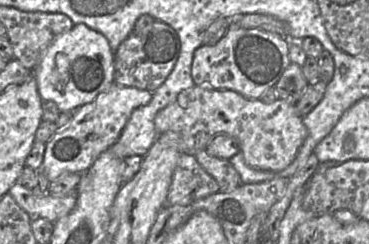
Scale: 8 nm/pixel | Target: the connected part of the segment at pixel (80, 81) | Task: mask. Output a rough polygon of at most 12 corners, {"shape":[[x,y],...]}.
{"shape":[[74,24],[32,71],[43,101],[77,111],[114,82],[104,35]]}

